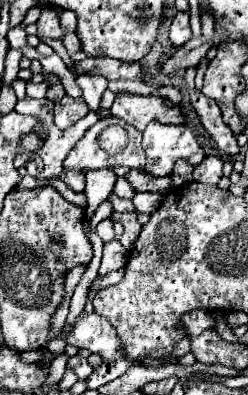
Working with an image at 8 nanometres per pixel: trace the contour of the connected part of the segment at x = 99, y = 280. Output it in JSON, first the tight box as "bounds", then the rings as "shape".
{"bounds":[88,269,124,301],"shape":[[[118,269],[118,271],[110,271],[110,273],[106,273],[106,275],[98,275],[98,277],[92,281],[90,289],[88,289],[88,299],[92,301],[100,289],[104,289],[104,287],[112,287],[112,285],[120,283],[122,275],[124,275],[124,269]]]}

